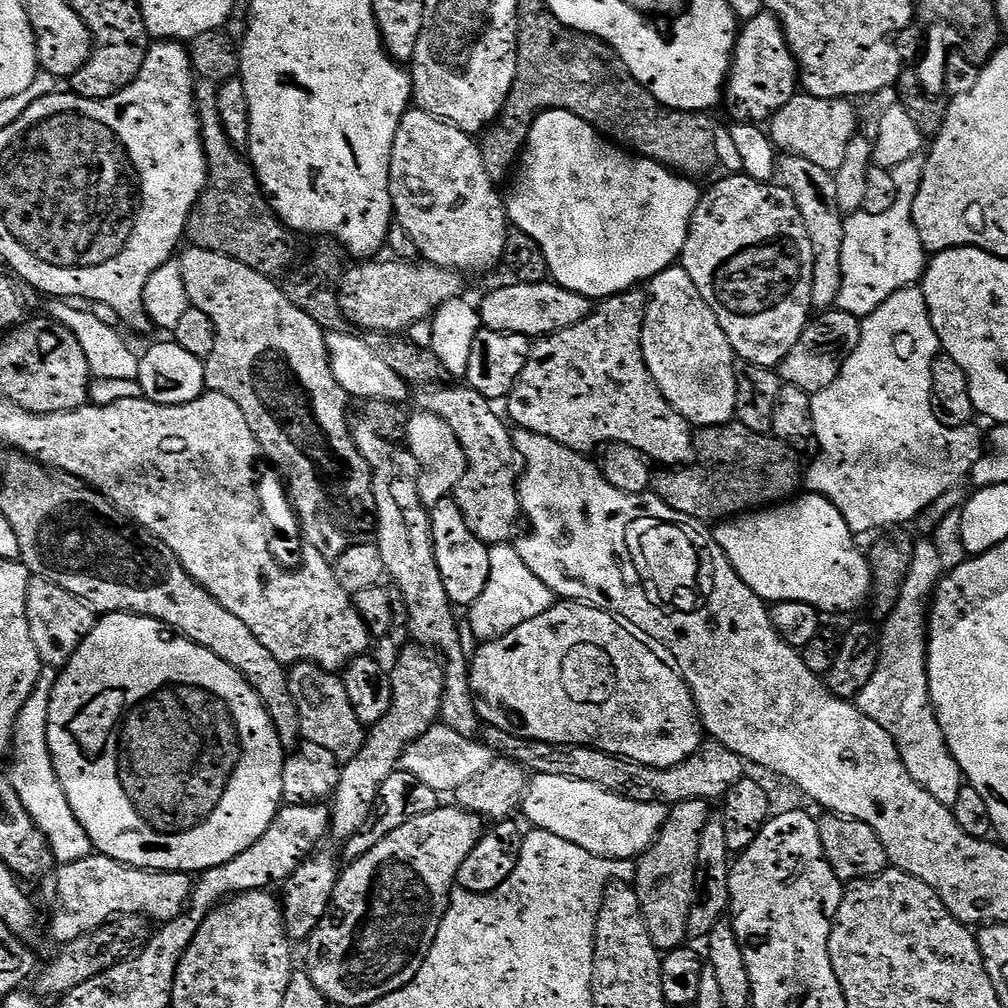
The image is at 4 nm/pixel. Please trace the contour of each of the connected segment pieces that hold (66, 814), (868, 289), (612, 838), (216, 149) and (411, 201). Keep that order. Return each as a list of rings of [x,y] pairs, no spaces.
[[[41,667],[36,689],[32,691],[26,706],[22,706],[18,714],[16,726],[12,730],[10,779],[18,798],[22,798],[22,806],[26,806],[30,818],[48,839],[48,846],[52,849],[53,857],[60,864],[69,864],[75,860],[85,860],[93,855],[94,849],[86,830],[82,830],[82,822],[78,822],[74,810],[70,810],[66,790],[62,790],[62,782],[54,770],[54,762],[48,745],[48,711],[57,675],[57,669]]]
[[[923,155],[906,158],[902,166],[894,170],[896,185],[900,188],[898,198],[886,214],[866,214],[863,210],[851,213],[844,221],[842,238],[842,290],[835,307],[861,318],[868,316],[890,294],[921,283],[928,266],[929,253],[924,247],[919,230],[916,229],[916,199],[924,177]]]
[[[554,774],[533,775],[524,790],[522,813],[533,829],[558,834],[574,846],[582,846],[603,860],[635,861],[656,841],[666,821],[669,805],[663,802],[634,802],[625,796],[610,794],[594,782],[578,782]]]
[[[214,102],[201,103],[201,135],[204,138],[204,155],[208,157],[208,187],[192,216],[188,219],[187,239],[202,250],[226,254],[258,270],[263,276],[279,277],[290,268],[288,259],[292,248],[288,245],[289,229],[272,210],[271,203],[260,187],[252,162],[241,149],[232,144],[220,120],[219,108]]]
[[[409,110],[405,112],[400,120],[400,125],[396,131],[396,137],[392,143],[392,157],[390,158],[390,182],[388,189],[392,195],[392,207],[394,209],[394,220],[406,235],[412,239],[412,244],[421,252],[423,259],[430,264],[436,264],[440,268],[450,268],[453,270],[463,270],[465,273],[476,272],[479,268],[492,268],[495,264],[499,265],[504,259],[504,247],[506,246],[506,234],[510,227],[508,219],[508,210],[505,197],[500,197],[497,181],[490,178],[490,174],[484,165],[484,154],[479,143],[476,144],[471,135],[463,132],[461,128],[455,128],[454,125],[446,120],[439,120],[437,116],[432,116],[428,112],[419,110]]]

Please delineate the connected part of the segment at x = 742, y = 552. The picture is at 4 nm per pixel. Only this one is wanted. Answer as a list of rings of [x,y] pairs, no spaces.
[[[800,494],[787,502],[781,503],[779,506],[769,506],[767,508],[753,510],[719,521],[719,523],[715,525],[714,535],[718,546],[726,554],[726,558],[734,566],[734,570],[740,575],[742,582],[746,582],[746,586],[750,586],[750,590],[754,590],[754,594],[761,596],[765,602],[779,602],[781,600],[806,602],[810,606],[814,606],[816,611],[821,614],[827,614],[827,612],[848,612],[851,608],[858,607],[867,596],[869,599],[870,593],[873,591],[872,568],[868,565],[867,555],[865,555],[863,551],[859,552],[859,550],[856,549],[857,537],[850,530],[846,518],[842,518],[840,511],[824,496]]]

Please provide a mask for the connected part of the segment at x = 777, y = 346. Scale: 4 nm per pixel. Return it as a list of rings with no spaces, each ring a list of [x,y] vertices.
[[[728,174],[713,186],[709,192],[705,191],[700,197],[700,204],[692,215],[692,225],[688,231],[688,237],[684,243],[684,249],[680,252],[679,263],[690,274],[694,286],[698,286],[698,294],[706,298],[710,310],[718,318],[718,326],[726,330],[726,338],[730,338],[730,346],[736,351],[737,357],[745,364],[757,364],[763,368],[775,369],[784,361],[786,354],[794,350],[794,342],[802,338],[804,327],[810,322],[814,309],[812,306],[812,287],[814,286],[814,246],[806,232],[806,222],[802,222],[802,214],[790,194],[790,190],[780,187],[775,182],[755,180],[746,174]]]

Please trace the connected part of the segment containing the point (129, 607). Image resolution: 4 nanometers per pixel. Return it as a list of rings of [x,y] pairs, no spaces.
[[[172,568],[170,576],[172,576],[172,580],[168,580],[168,586],[164,590],[152,590],[152,592],[146,592],[146,594],[144,592],[134,592],[130,588],[106,586],[98,580],[90,580],[90,578],[82,578],[82,576],[58,576],[57,585],[62,586],[62,590],[70,590],[70,594],[85,600],[92,607],[92,611],[97,614],[132,612],[136,616],[149,616],[160,621],[171,631],[173,628],[176,631],[173,633],[179,634],[183,639],[193,640],[198,646],[218,654],[218,658],[222,658],[222,662],[234,666],[234,670],[242,673],[250,682],[250,686],[258,693],[260,701],[266,706],[266,710],[270,714],[272,725],[278,734],[282,747],[286,750],[299,748],[302,743],[302,722],[298,714],[298,702],[294,702],[294,694],[290,692],[289,669],[280,664],[278,658],[274,658],[274,654],[270,654],[270,650],[266,650],[266,646],[262,646],[262,642],[258,642],[258,638],[254,638],[250,626],[246,626],[246,622],[242,622],[242,618],[230,614],[230,610],[226,610],[226,606],[222,606],[222,602],[218,602],[213,598],[201,584],[197,584],[196,579],[185,568],[182,570]]]

